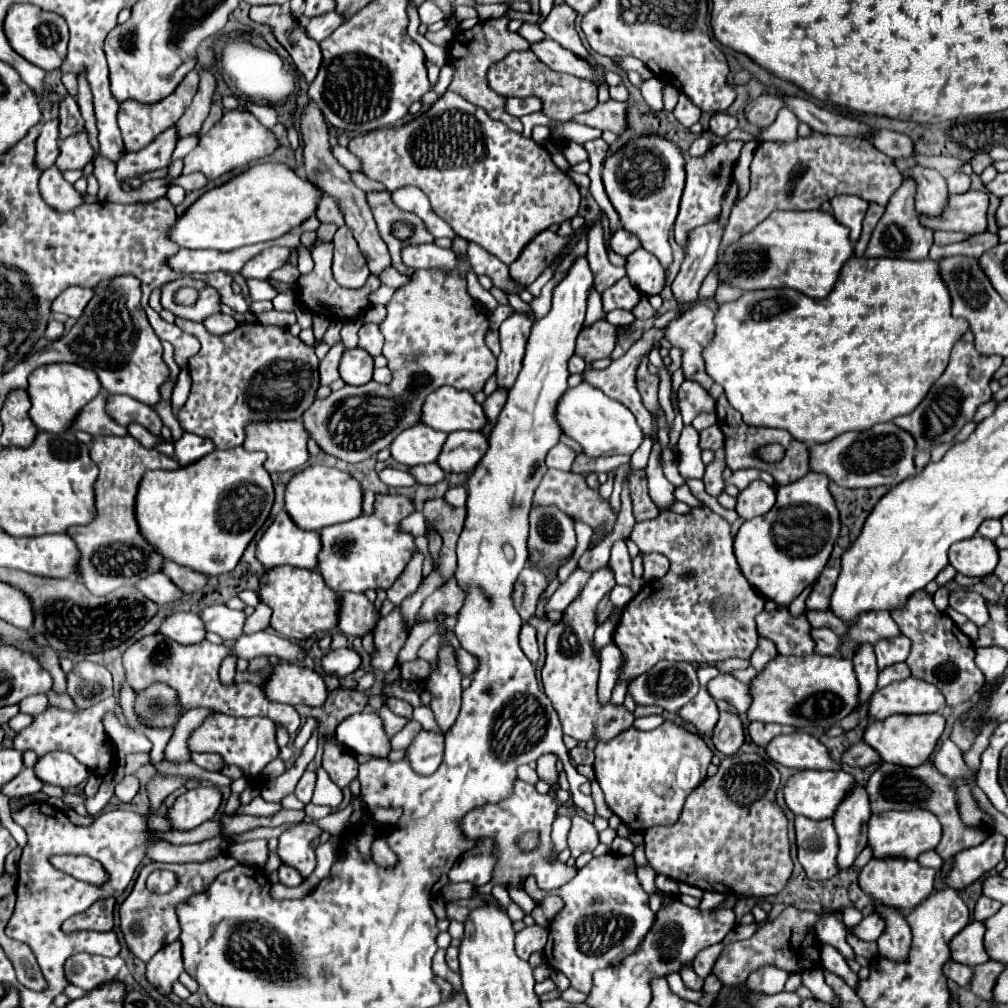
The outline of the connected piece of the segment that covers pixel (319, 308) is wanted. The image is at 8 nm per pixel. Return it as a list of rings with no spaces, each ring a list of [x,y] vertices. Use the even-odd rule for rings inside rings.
[[[321,243],[313,249],[313,261],[315,261],[315,269],[309,275],[301,275],[299,279],[299,301],[305,303],[313,313],[321,313],[325,317],[329,317],[331,321],[343,321],[343,319],[353,319],[357,317],[367,305],[367,295],[371,291],[375,291],[381,283],[373,281],[373,277],[369,277],[367,285],[363,289],[347,289],[341,287],[331,273],[331,259],[333,259],[333,243]]]

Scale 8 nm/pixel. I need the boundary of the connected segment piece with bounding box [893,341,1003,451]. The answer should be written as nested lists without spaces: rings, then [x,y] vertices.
[[[957,341],[951,351],[951,359],[945,373],[933,383],[933,389],[929,389],[927,397],[917,405],[913,413],[895,417],[893,423],[905,429],[907,433],[911,433],[919,451],[931,449],[941,443],[953,443],[955,435],[963,429],[963,425],[973,419],[977,407],[987,403],[993,397],[989,389],[989,379],[1001,367],[1001,361],[1003,359],[999,355],[987,357],[987,355],[977,353],[971,343]]]

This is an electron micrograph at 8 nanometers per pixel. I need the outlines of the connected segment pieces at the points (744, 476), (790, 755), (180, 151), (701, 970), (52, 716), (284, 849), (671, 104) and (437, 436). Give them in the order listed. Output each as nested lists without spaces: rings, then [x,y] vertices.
[[[739,469],[739,471],[733,471],[733,475],[725,480],[725,487],[733,484],[737,485],[739,489],[745,489],[755,479],[761,479],[767,485],[775,485],[773,477],[769,473],[765,473],[765,471],[759,471],[759,469]]]
[[[795,731],[789,735],[777,735],[769,741],[765,747],[771,761],[793,767],[793,769],[841,769],[839,763],[835,763],[829,757],[829,751],[823,743],[819,743],[813,735],[807,735],[803,731]]]
[[[197,135],[179,139],[179,141],[177,141],[177,147],[175,147],[175,151],[173,151],[171,163],[173,163],[173,161],[177,161],[177,159],[183,159],[187,153],[191,153],[191,151],[195,149],[195,145],[197,145]]]
[[[717,943],[717,945],[713,945],[713,947],[703,949],[703,951],[693,959],[693,969],[695,969],[695,973],[697,973],[699,977],[705,979],[705,977],[711,973],[711,969],[713,969],[713,965],[715,965],[721,949],[723,949],[723,945]]]
[[[105,699],[105,701],[101,701],[101,705],[95,705],[85,711],[67,711],[67,709],[49,705],[44,712],[33,716],[30,726],[21,729],[13,737],[13,749],[21,751],[21,753],[28,749],[33,750],[37,753],[37,757],[43,757],[51,751],[67,751],[77,761],[87,765],[87,769],[93,771],[97,777],[105,777],[117,765],[117,753],[115,753],[113,741],[109,739],[109,735],[103,727],[103,715],[109,711],[115,713],[115,709],[117,709],[115,699]]]
[[[299,823],[297,827],[285,831],[279,837],[277,855],[281,861],[293,869],[297,869],[303,877],[309,877],[315,869],[315,849],[313,839],[321,835],[321,829],[309,823]]]
[[[665,85],[665,91],[663,91],[663,103],[665,103],[665,111],[673,111],[673,109],[675,109],[675,105],[677,105],[677,97],[679,97],[679,93],[677,93],[673,87]]]
[[[415,425],[413,429],[405,429],[393,443],[391,443],[391,455],[405,467],[435,463],[443,443],[447,439],[447,433],[435,431],[429,425]]]

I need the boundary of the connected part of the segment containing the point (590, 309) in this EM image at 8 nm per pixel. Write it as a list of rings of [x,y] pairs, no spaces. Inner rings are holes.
[[[593,289],[593,293],[589,295],[589,301],[587,301],[587,317],[585,317],[585,323],[583,327],[589,327],[593,325],[595,321],[603,319],[603,309],[601,309],[601,295]]]

